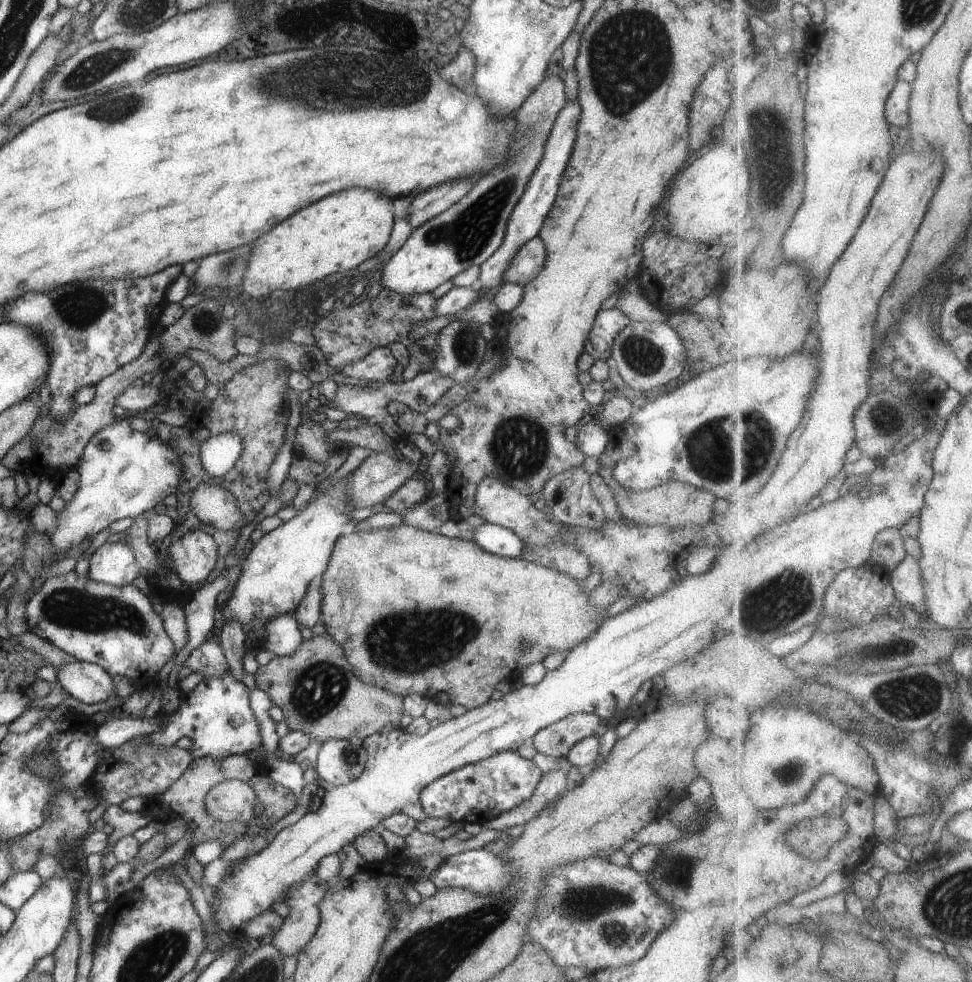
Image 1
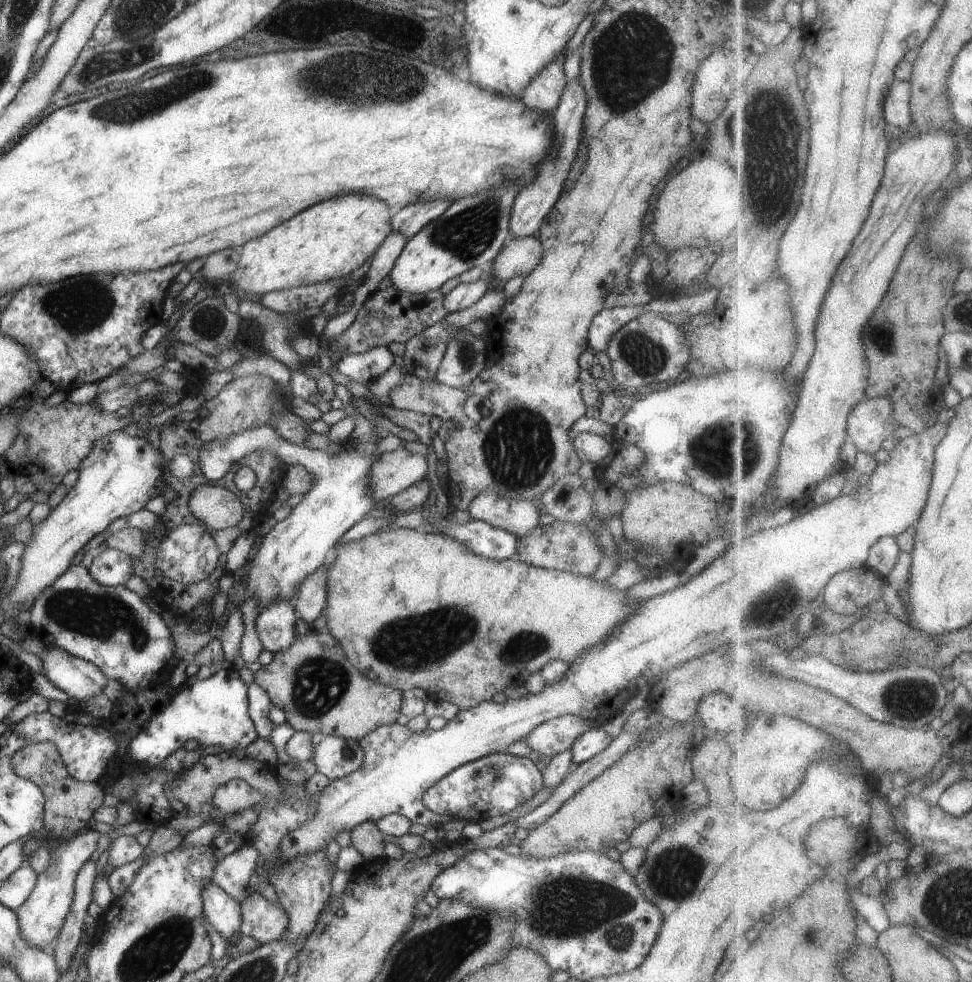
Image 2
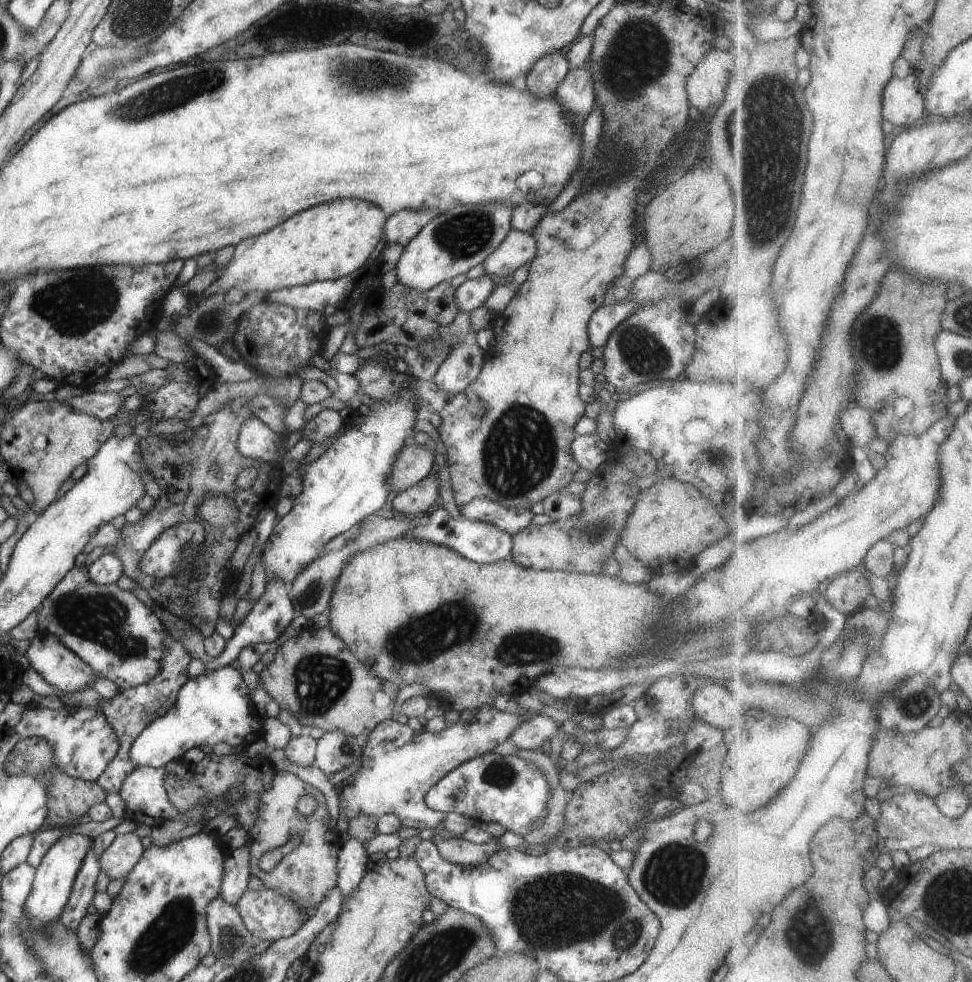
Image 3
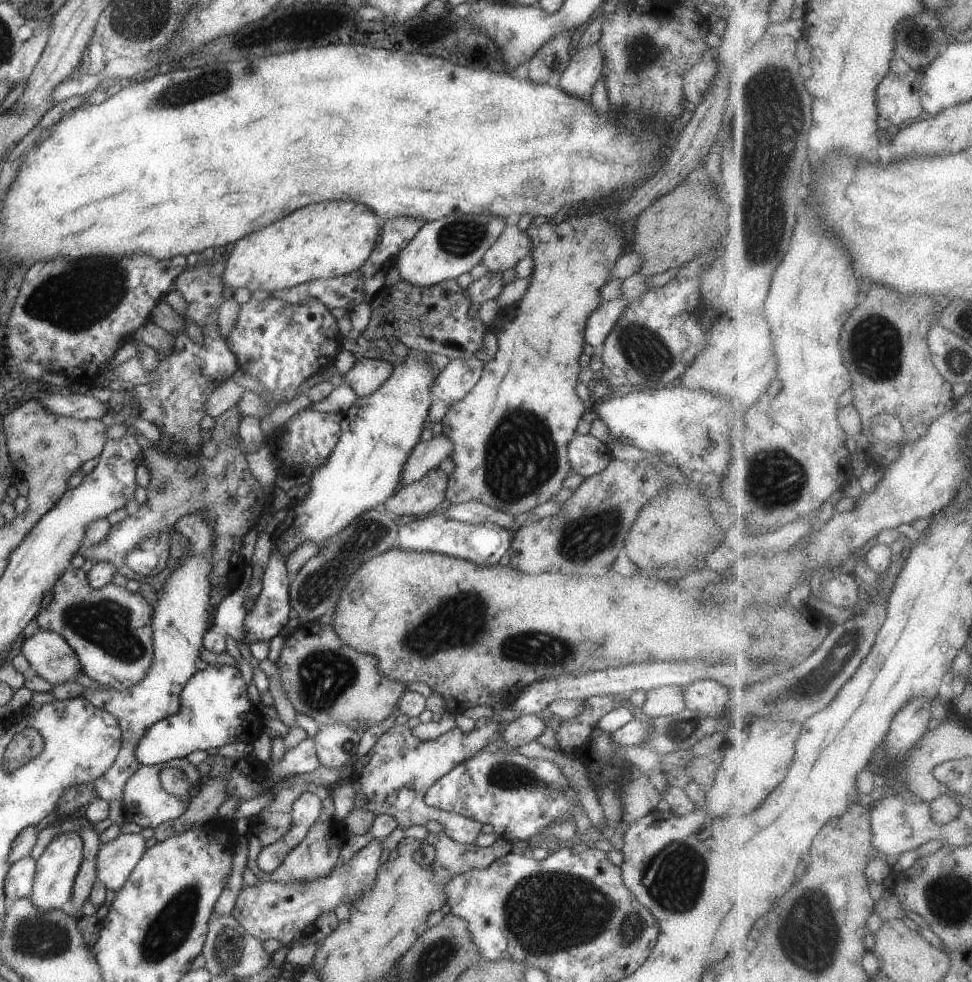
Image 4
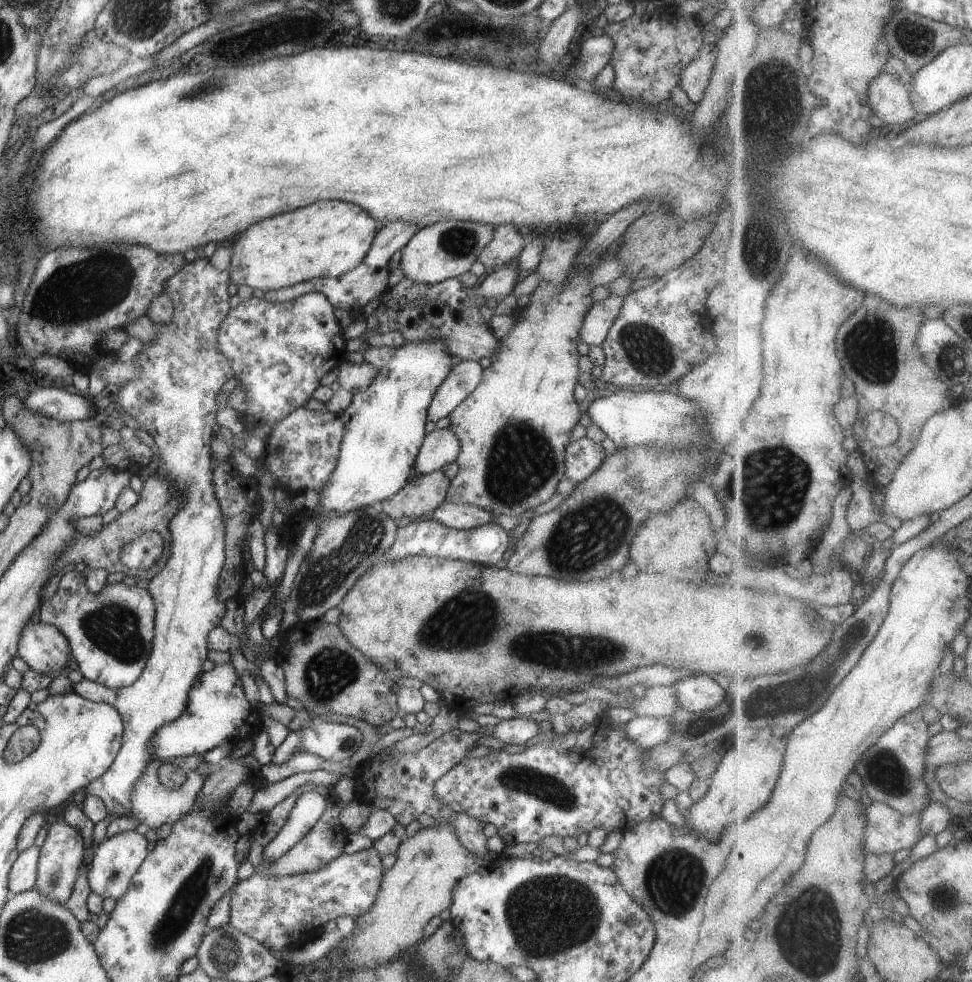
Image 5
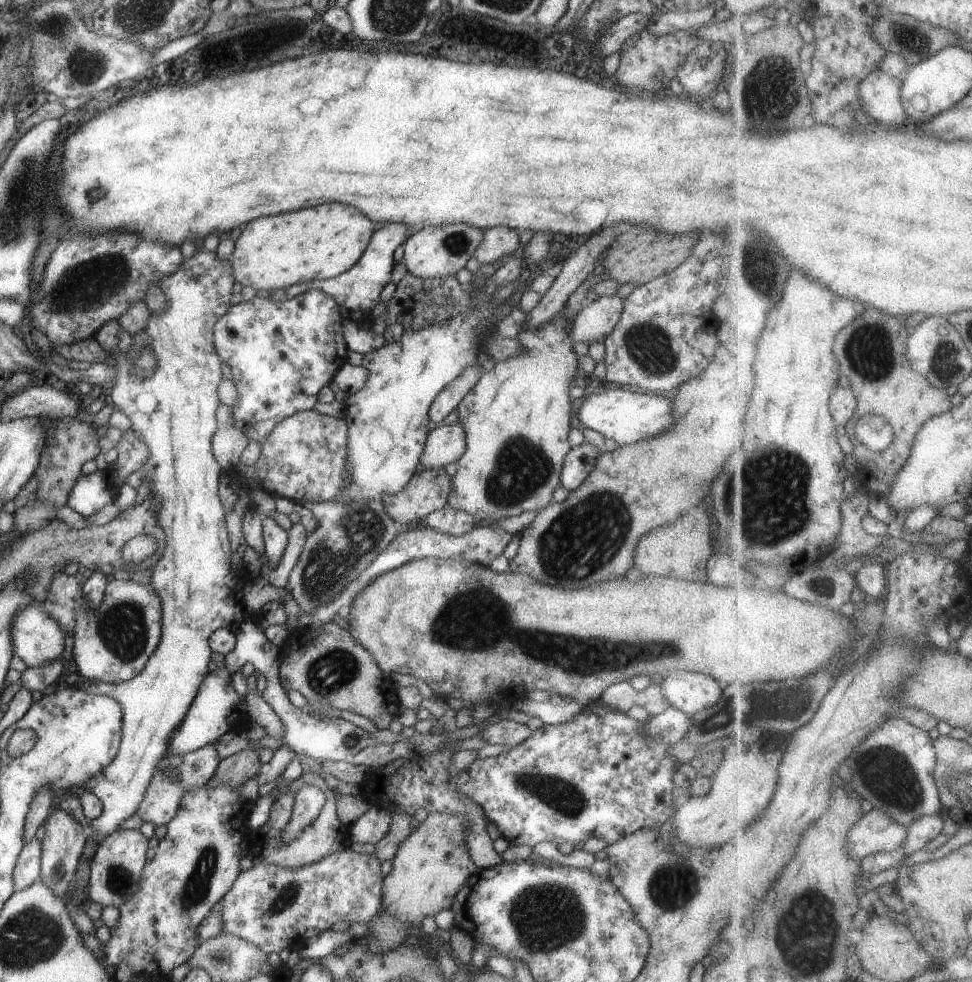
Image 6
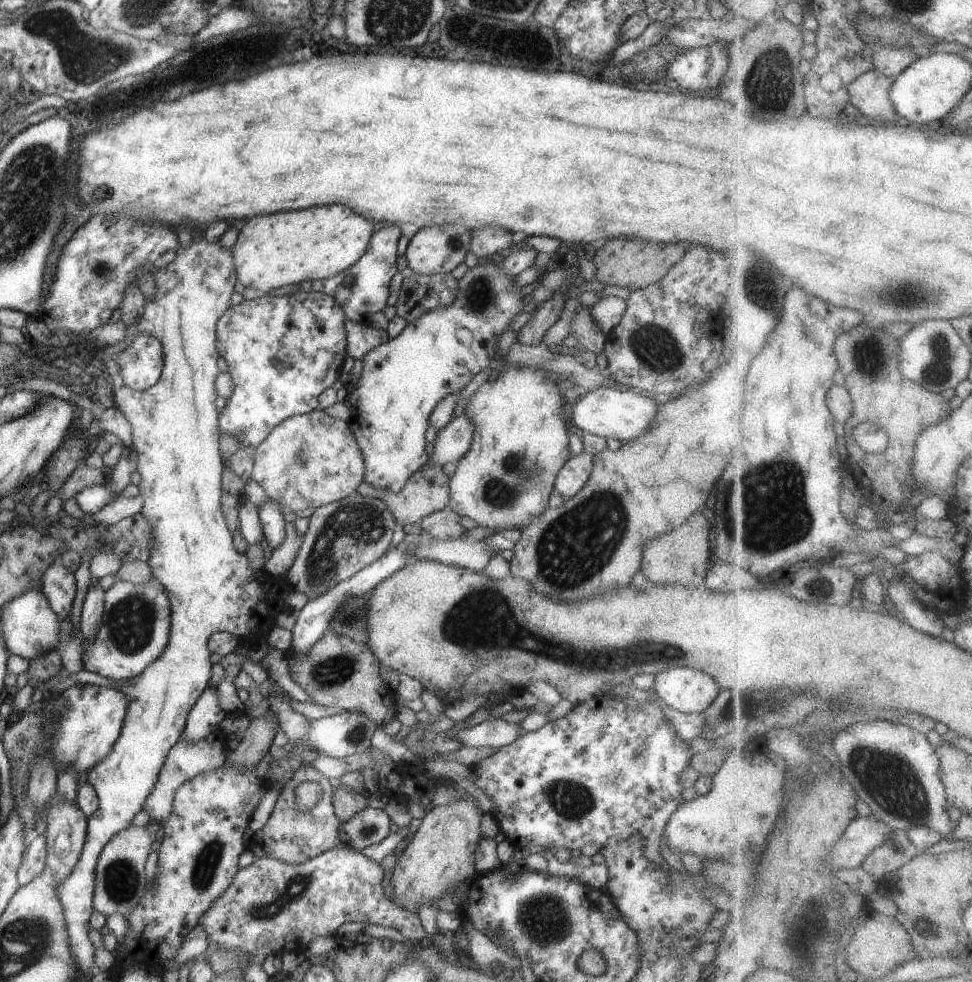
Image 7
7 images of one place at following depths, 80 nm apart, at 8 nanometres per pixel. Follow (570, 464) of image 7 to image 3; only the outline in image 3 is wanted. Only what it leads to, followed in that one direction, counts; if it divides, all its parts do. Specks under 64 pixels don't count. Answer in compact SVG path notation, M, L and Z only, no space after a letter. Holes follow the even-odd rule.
M576 435L571 444L571 451L578 464L592 473L608 463L609 443L598 435Z

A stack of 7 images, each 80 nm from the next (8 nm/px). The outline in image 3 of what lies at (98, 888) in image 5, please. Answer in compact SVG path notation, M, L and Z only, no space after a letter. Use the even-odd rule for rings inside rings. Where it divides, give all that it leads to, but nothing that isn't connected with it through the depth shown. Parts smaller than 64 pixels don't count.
M134 832L116 835L107 850L100 856L100 866L108 872L111 880L126 876L140 860L144 852L140 840L141 838Z

